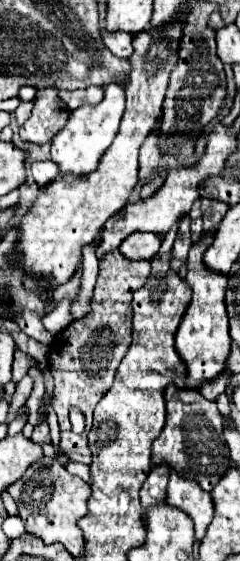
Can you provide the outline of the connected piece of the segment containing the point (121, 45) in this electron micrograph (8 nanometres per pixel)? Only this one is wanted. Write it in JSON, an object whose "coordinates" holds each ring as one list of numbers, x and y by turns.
{"coordinates":[[106,29,100,31,104,45,116,55,116,57,130,57,132,55,132,35,130,33,110,33]]}

